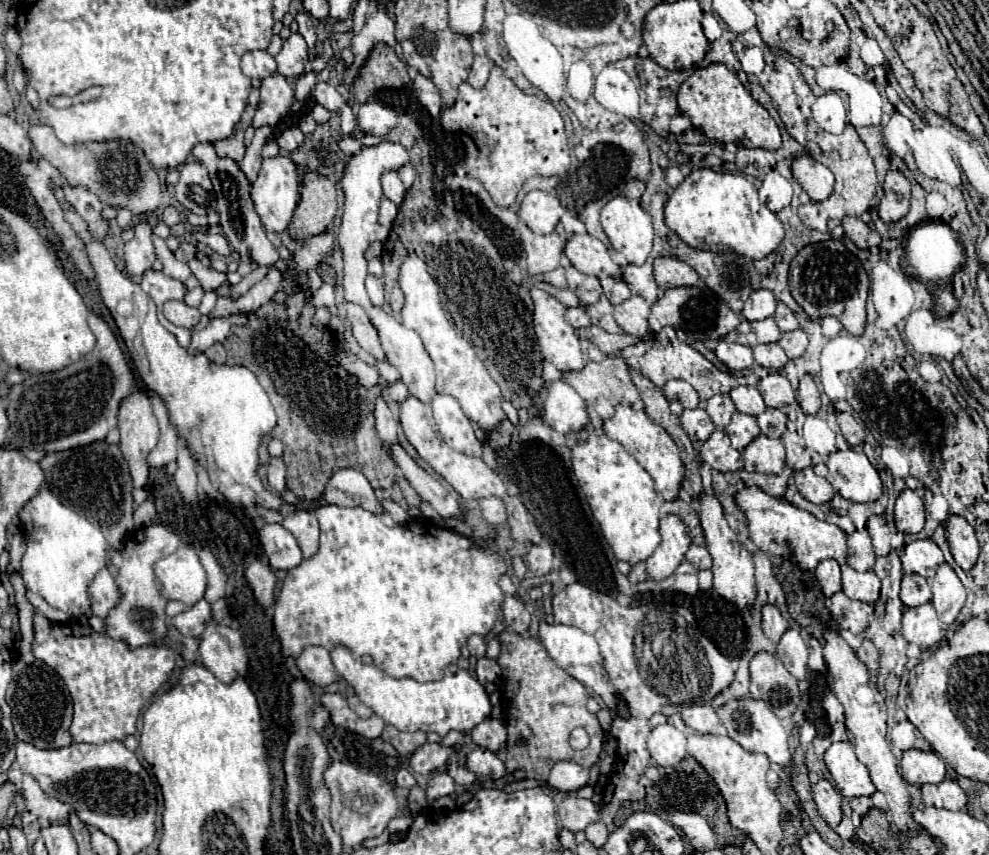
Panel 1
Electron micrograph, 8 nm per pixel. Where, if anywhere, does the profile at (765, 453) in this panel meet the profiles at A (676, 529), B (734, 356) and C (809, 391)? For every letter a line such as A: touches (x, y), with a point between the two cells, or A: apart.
A: apart
B: apart
C: apart

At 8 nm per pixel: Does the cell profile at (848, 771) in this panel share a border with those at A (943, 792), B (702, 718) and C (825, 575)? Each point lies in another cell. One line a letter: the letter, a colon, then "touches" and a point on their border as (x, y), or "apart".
A: apart
B: apart
C: apart

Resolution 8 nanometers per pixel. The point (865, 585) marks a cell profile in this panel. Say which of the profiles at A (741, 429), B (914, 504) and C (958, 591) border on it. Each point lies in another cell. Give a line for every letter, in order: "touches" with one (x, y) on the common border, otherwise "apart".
A: apart
B: apart
C: apart

